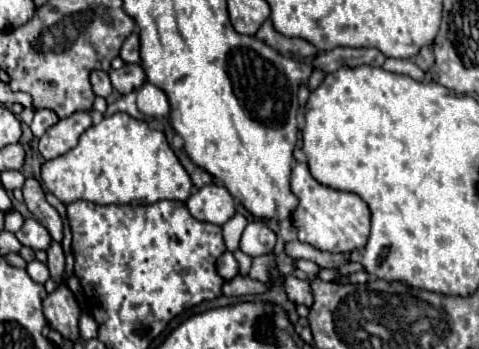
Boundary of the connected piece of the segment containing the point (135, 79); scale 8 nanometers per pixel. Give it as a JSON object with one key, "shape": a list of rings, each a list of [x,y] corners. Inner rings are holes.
{"shape":[[[124,64],[120,70],[110,72],[110,80],[118,92],[128,94],[146,82],[146,74],[140,64]]]}

